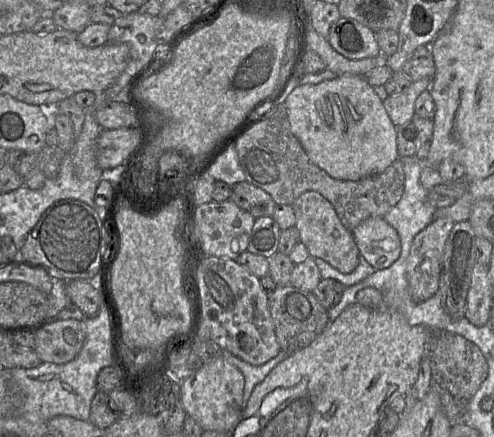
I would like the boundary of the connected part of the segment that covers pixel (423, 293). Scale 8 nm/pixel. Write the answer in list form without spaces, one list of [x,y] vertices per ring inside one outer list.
[[[450,218],[433,219],[414,237],[406,259],[406,279],[415,302],[437,292],[445,244],[454,224]]]

